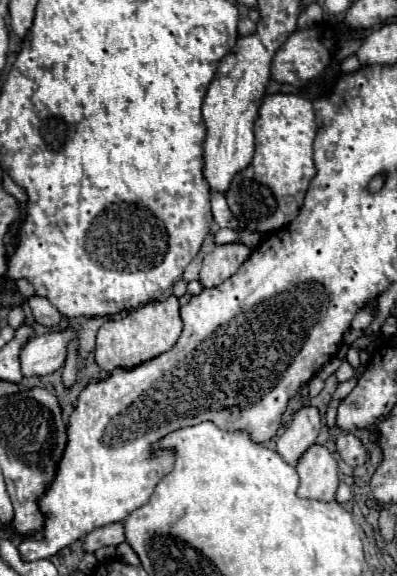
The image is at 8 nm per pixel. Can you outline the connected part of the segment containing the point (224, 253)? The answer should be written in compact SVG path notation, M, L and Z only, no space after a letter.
M241 243L217 245L209 255L203 257L203 267L199 273L199 283L203 287L217 287L225 279L229 279L241 263L251 255L251 249Z

